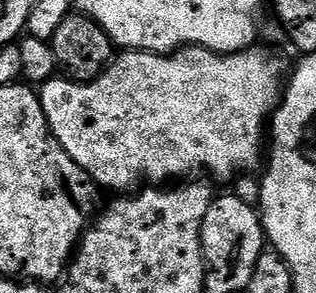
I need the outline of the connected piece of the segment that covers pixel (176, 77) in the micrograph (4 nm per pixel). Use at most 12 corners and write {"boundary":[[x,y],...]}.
{"boundary":[[257,44],[124,50],[38,90],[128,192],[259,164],[290,66]]}

